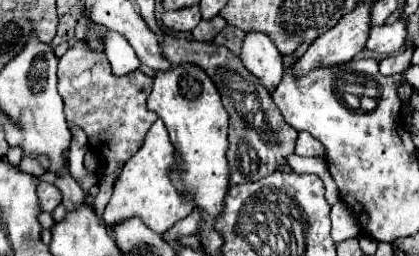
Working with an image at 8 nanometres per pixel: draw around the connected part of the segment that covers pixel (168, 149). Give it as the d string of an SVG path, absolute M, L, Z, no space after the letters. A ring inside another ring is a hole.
M157 120L145 136L143 148L123 166L121 176L115 182L113 196L103 212L105 228L111 232L117 224L139 216L147 228L157 234L167 232L177 220L191 214L193 204L181 192L173 188L173 182L167 176L169 166L173 166L173 144L165 132L165 124Z

